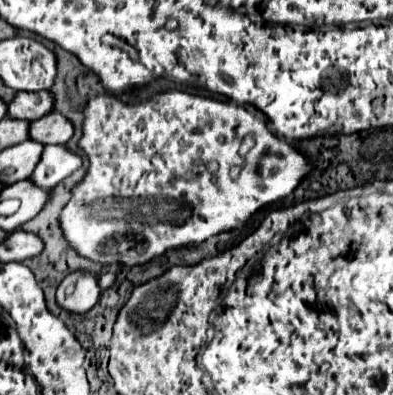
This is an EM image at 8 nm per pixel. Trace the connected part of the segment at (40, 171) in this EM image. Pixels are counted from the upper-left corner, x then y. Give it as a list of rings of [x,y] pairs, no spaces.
[[[47,145],[43,149],[39,165],[35,167],[35,173],[31,173],[29,179],[35,181],[35,185],[39,185],[41,189],[51,189],[79,167],[81,167],[79,155],[67,151],[63,145]]]

